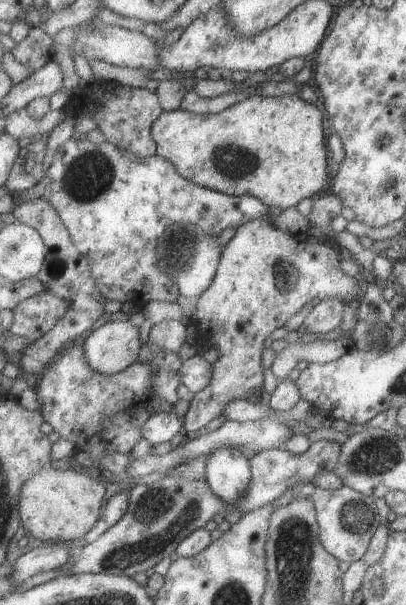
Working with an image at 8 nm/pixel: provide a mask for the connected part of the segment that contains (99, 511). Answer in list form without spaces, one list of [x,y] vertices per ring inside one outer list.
[[[53,464],[40,471],[22,487],[20,493],[23,527],[43,543],[82,544],[83,537],[104,517],[105,481],[77,473],[73,467]]]

